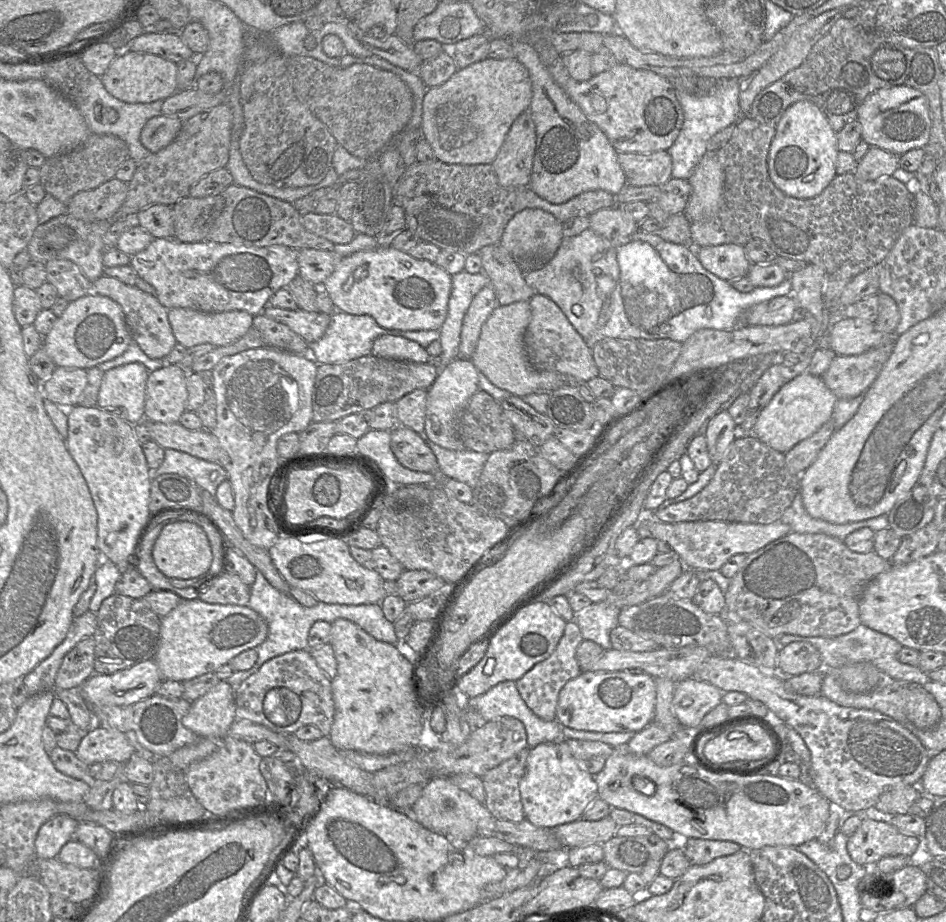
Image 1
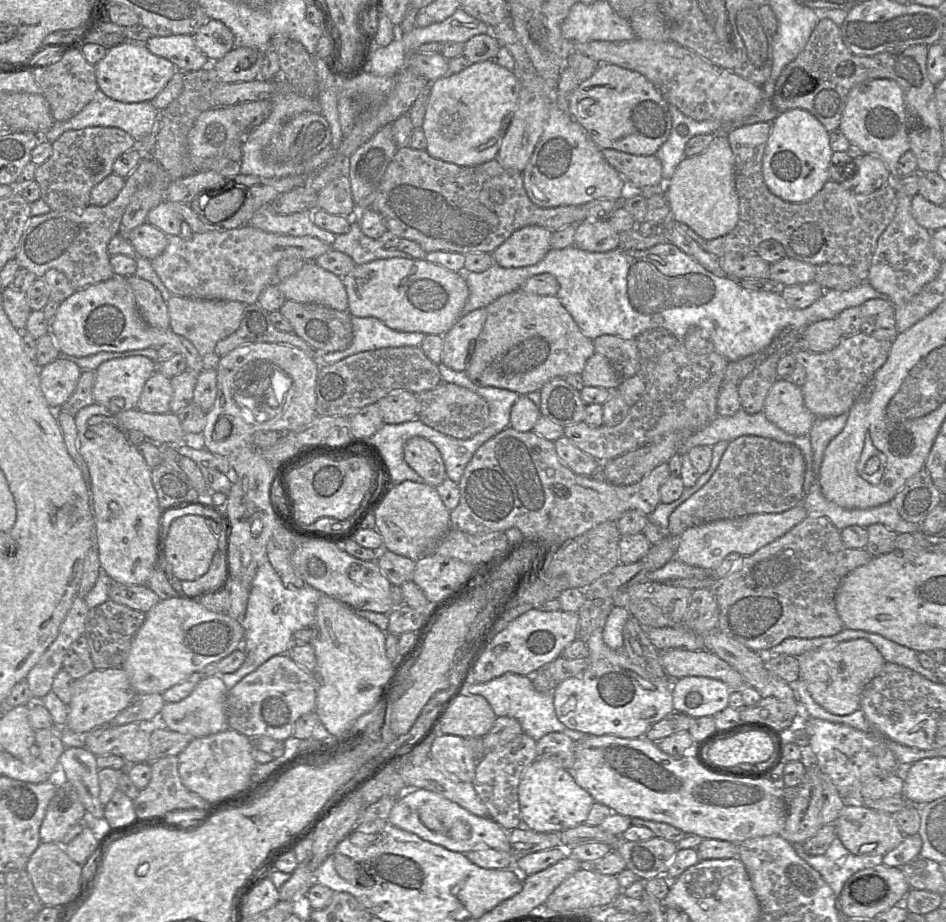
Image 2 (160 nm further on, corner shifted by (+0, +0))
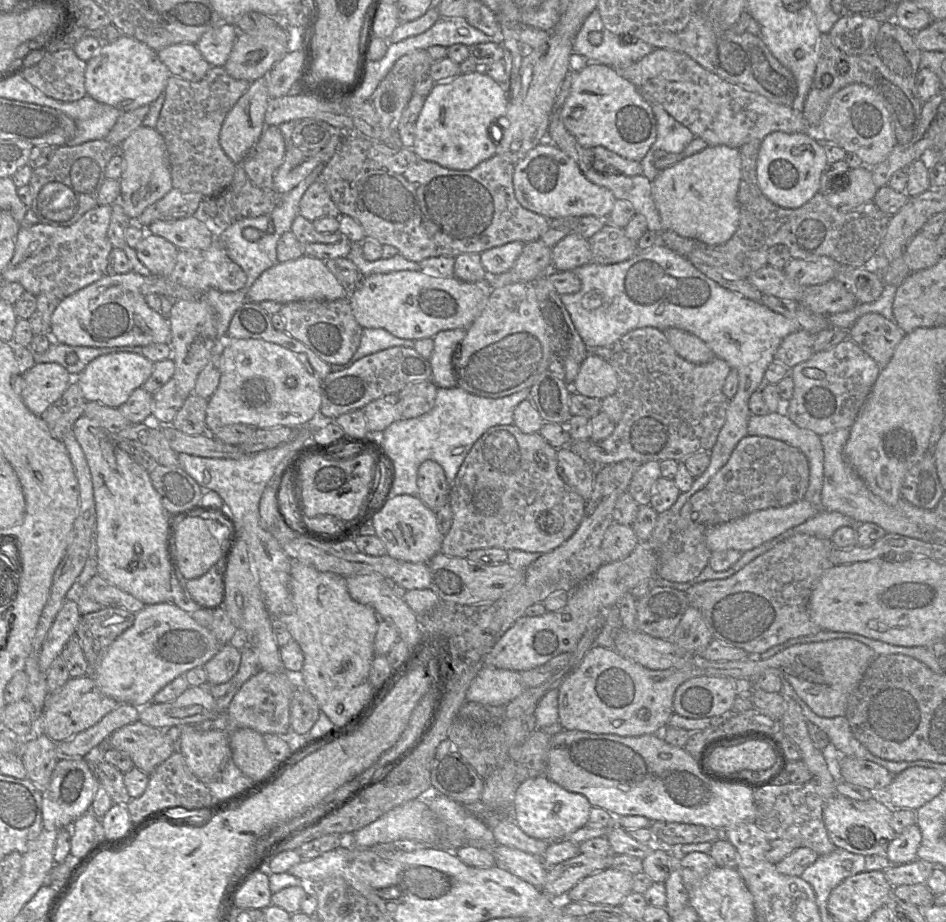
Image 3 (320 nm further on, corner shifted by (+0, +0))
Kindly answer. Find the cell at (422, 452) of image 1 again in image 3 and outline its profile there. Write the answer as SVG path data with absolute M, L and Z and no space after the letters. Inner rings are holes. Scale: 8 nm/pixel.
M433 460L422 462L418 468L418 497L435 513L449 502L450 485L443 468Z

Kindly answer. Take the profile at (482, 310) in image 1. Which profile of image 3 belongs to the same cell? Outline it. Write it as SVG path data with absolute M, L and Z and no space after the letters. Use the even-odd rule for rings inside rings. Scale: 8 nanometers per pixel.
M467 329L446 330L433 337L434 349L429 359L432 369L432 381L440 388L457 386L457 377L453 365L453 351L461 344Z

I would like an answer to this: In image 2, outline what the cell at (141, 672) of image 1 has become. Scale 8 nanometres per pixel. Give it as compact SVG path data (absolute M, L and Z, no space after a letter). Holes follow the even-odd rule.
M123 668L94 669L74 681L66 726L75 733L87 734L93 728L109 723L129 705L136 694Z

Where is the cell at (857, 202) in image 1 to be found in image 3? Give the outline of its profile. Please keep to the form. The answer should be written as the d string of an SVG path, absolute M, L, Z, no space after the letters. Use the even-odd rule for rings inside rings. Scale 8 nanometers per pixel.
M752 140L739 148L741 156L741 179L738 190L739 226L734 235L725 243L708 245L695 239L689 239L673 231L661 231L658 234L658 244L663 244L672 251L687 258L698 258L704 263L727 270L740 278L746 277L750 272L756 271L767 264L767 255L770 247L782 244L790 252L792 258L806 259L828 256L840 264L854 267L868 265L868 260L875 254L883 239L890 216L882 212L876 204L869 201L852 211L841 212L832 207L826 200L825 194L817 192L807 203L799 208L782 208L761 192L757 179L757 159L761 141Z

